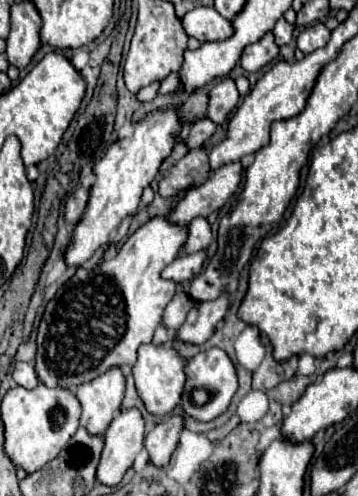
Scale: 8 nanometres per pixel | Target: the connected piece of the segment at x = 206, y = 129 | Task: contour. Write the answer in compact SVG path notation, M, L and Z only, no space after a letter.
M204 118L204 120L198 120L192 128L190 128L190 134L188 138L184 140L184 144L192 150L192 148L200 148L216 130L216 124L212 126L212 120L210 118Z

